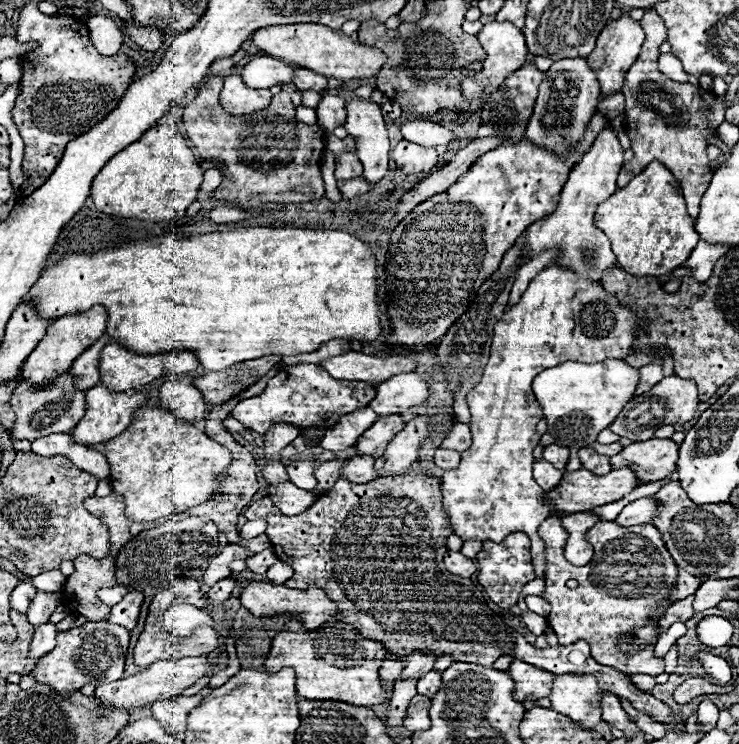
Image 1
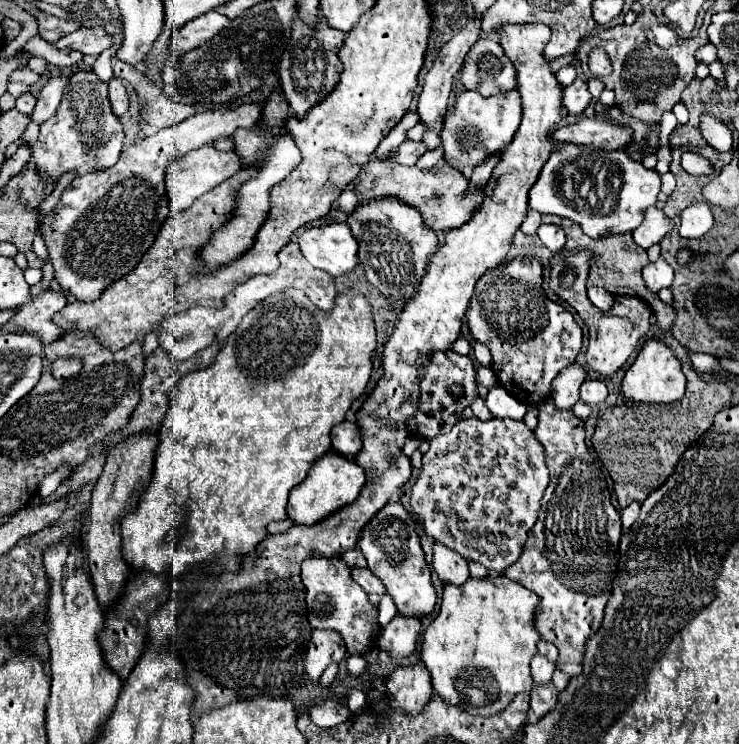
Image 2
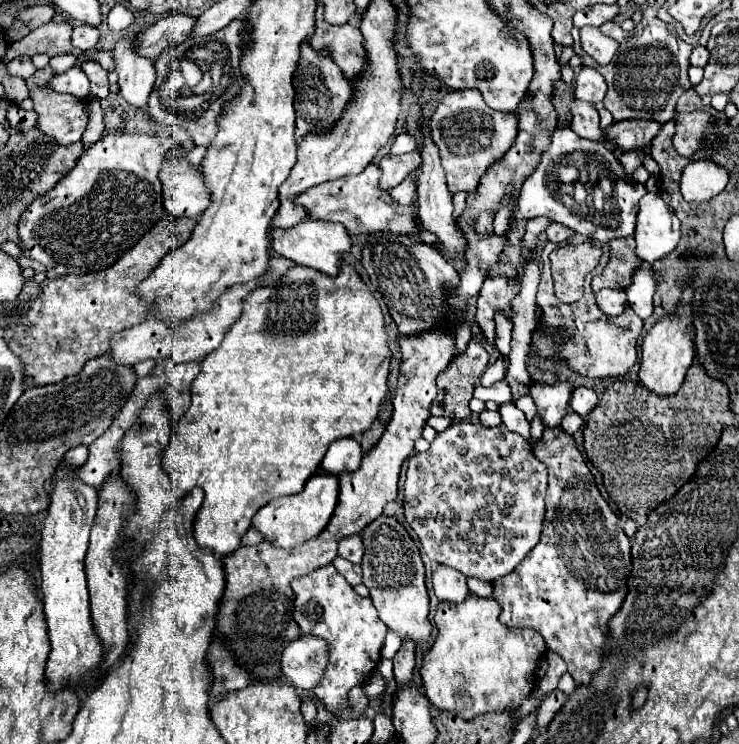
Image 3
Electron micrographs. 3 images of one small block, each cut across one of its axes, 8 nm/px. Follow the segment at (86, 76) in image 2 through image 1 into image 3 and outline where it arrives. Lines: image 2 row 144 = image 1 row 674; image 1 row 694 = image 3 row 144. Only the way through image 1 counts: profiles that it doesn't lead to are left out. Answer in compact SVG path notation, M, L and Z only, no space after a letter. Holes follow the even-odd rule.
M48 86L32 88L30 98L38 112L38 128L44 134L54 136L62 146L74 144L82 138L88 124L82 100L70 94L56 94L54 90L48 90Z

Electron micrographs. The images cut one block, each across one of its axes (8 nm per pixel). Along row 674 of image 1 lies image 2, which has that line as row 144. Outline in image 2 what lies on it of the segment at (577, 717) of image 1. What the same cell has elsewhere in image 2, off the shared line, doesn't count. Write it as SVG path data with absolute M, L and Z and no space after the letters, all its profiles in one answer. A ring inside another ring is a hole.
M556 146L544 164L536 184L528 192L528 206L540 214L554 214L580 224L594 240L632 232L644 220L644 212L656 204L660 176L630 160L622 150L606 152L592 146Z

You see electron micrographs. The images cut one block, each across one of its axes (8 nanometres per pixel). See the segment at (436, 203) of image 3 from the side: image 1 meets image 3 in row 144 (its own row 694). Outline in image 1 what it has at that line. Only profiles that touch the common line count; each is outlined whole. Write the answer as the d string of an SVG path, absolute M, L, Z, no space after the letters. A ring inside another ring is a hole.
M428 672L424 678L418 680L418 692L432 698L440 688L440 674L438 672Z

